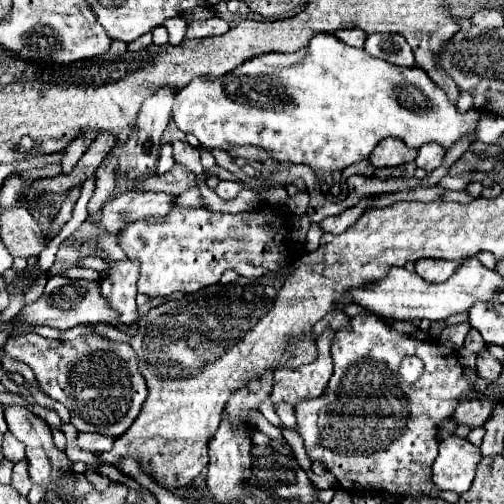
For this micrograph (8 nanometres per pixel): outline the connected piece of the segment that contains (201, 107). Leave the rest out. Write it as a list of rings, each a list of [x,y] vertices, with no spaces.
[[[315,35],[307,47],[303,47],[301,51],[295,53],[265,53],[259,55],[255,59],[249,59],[247,63],[239,65],[235,71],[229,71],[227,75],[223,75],[221,79],[207,79],[207,77],[195,77],[187,87],[183,87],[177,95],[175,95],[175,103],[173,103],[173,121],[175,125],[183,131],[183,133],[193,133],[199,143],[205,149],[225,149],[227,143],[237,143],[237,145],[255,145],[259,149],[265,149],[267,153],[271,153],[273,159],[277,159],[279,163],[303,163],[309,165],[317,175],[327,175],[327,173],[335,173],[335,171],[343,171],[345,167],[363,161],[371,155],[371,151],[375,149],[375,145],[387,137],[395,137],[399,141],[403,141],[407,147],[411,149],[419,149],[425,143],[437,143],[443,149],[449,149],[453,143],[457,143],[463,137],[471,137],[475,133],[475,125],[479,119],[479,111],[473,107],[467,113],[459,113],[455,103],[449,101],[449,97],[443,93],[443,89],[439,85],[435,85],[429,75],[419,69],[419,67],[399,67],[399,65],[391,65],[383,59],[371,57],[367,55],[363,49],[355,49],[355,47],[347,47],[343,41],[335,39],[335,35]]]

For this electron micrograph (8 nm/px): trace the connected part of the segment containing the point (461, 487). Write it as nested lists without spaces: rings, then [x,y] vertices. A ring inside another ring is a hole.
[[[449,435],[439,443],[439,455],[433,463],[433,481],[439,489],[461,495],[471,487],[479,461],[479,447],[471,445],[467,439]]]

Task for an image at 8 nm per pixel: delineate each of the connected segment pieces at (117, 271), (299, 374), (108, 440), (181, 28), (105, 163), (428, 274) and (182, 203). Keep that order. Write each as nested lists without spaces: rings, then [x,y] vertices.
[[[125,259],[109,269],[101,285],[101,295],[121,315],[123,325],[131,325],[137,319],[137,305],[135,305],[137,279],[139,279],[139,265]]]
[[[331,329],[321,333],[321,337],[317,339],[317,359],[313,363],[273,373],[273,391],[271,391],[273,405],[289,403],[295,407],[303,399],[323,395],[333,373],[333,359],[329,353],[333,337],[335,331]]]
[[[79,433],[77,435],[77,447],[83,451],[91,451],[91,453],[103,453],[109,451],[115,443],[115,437],[105,437],[105,435],[87,435],[87,433]]]
[[[171,17],[163,23],[163,27],[167,29],[169,33],[169,45],[179,45],[185,37],[185,31],[187,31],[187,21],[181,19],[181,17]]]
[[[107,155],[97,169],[97,189],[87,205],[89,215],[95,215],[95,211],[99,211],[103,207],[105,201],[109,201],[109,195],[115,189],[115,175],[113,175],[113,163],[115,163],[114,155]]]
[[[421,259],[415,263],[415,271],[429,283],[443,283],[449,275],[455,273],[461,261],[439,261],[439,259]]]
[[[193,187],[193,189],[185,191],[183,195],[177,197],[175,205],[177,205],[177,207],[187,207],[187,209],[191,209],[191,207],[201,207],[201,195],[199,195],[199,189]]]

